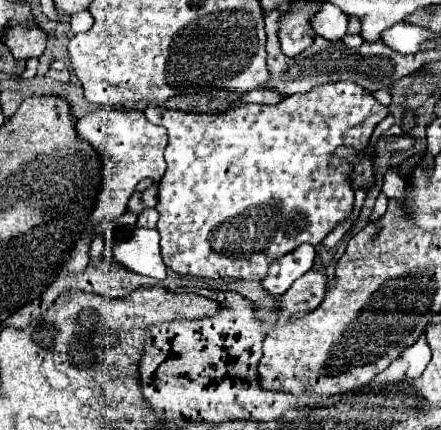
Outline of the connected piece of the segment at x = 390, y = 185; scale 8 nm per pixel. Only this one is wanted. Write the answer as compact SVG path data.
M390 165L388 171L384 173L384 181L382 181L382 191L388 199L396 199L396 197L402 197L402 191L404 191L404 179L400 177L400 171L398 171L398 165Z

